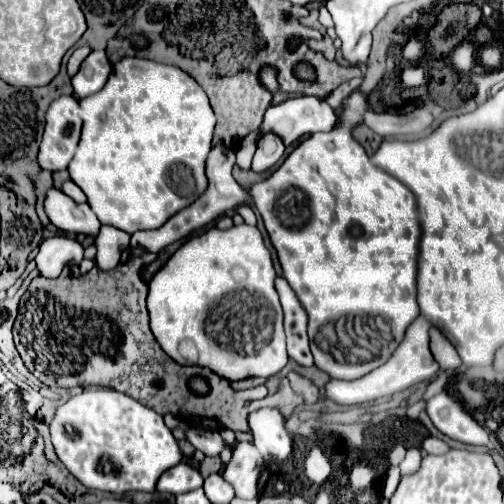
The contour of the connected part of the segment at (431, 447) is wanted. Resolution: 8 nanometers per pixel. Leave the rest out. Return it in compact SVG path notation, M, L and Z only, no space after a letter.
M428 437L428 439L424 439L422 449L424 449L424 453L430 453L430 455L442 455L442 453L448 451L448 445L444 441L440 441L440 439Z

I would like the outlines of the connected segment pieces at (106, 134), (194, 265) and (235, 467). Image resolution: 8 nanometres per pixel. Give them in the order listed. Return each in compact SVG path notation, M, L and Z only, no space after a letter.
M122 59L114 63L104 89L80 99L80 117L84 121L82 135L68 173L88 197L88 205L102 225L112 225L130 235L142 229L158 229L206 191L204 161L212 149L216 117L204 89L182 69L148 59Z
M234 225L226 231L210 227L198 237L190 237L152 277L146 299L150 329L162 351L180 365L208 367L228 381L240 381L246 377L268 379L282 371L288 363L282 307L274 289L274 279L276 271L270 251L256 227Z
M236 443L232 459L224 469L222 477L234 487L236 497L256 499L258 497L258 475L262 471L264 459L252 443Z

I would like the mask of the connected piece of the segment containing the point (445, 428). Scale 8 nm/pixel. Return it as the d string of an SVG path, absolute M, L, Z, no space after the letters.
M439 393L428 400L426 412L434 427L446 437L466 445L488 445L489 432L448 393Z

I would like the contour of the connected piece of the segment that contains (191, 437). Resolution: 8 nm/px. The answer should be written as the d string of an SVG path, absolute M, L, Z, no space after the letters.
M188 429L186 437L188 437L188 441L190 441L198 451L202 451L204 455L218 455L218 453L222 451L222 447L224 447L222 437L220 437L218 431L208 431L208 433L202 433L202 435L200 435L198 431Z

